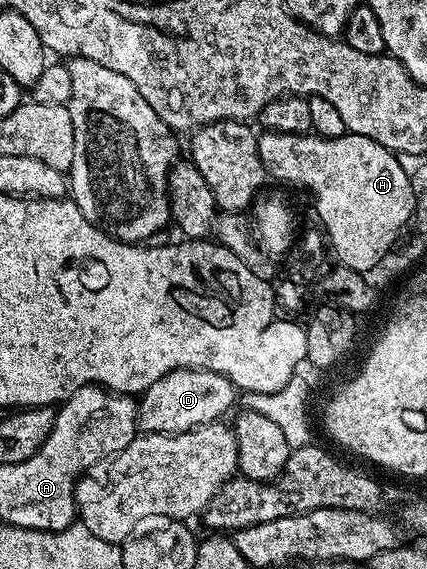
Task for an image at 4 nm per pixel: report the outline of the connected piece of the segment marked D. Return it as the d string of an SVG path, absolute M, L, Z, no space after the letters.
M176 370L167 372L159 380L151 384L145 393L140 395L137 410L137 424L147 434L182 434L188 430L194 430L200 426L206 426L212 422L224 419L225 413L235 406L238 401L239 391L233 385L233 381L214 370Z

